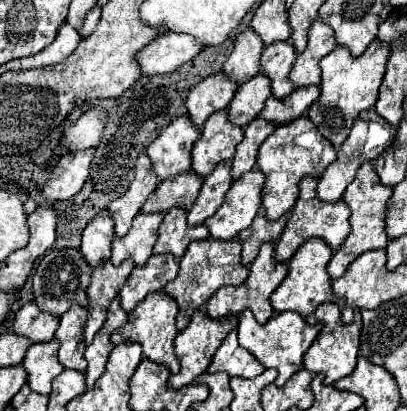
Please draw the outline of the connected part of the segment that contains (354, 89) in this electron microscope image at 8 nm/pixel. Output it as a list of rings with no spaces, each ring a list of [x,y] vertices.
[[[373,40],[369,44],[369,48],[353,58],[351,50],[345,46],[337,46],[333,52],[329,52],[321,62],[321,70],[323,70],[323,82],[321,82],[321,96],[315,104],[311,104],[311,108],[307,110],[309,120],[317,126],[317,130],[335,146],[339,148],[349,132],[351,126],[355,122],[355,118],[363,112],[375,106],[377,102],[377,94],[379,94],[379,86],[381,80],[385,76],[385,66],[389,60],[391,48],[381,42],[381,40]]]

